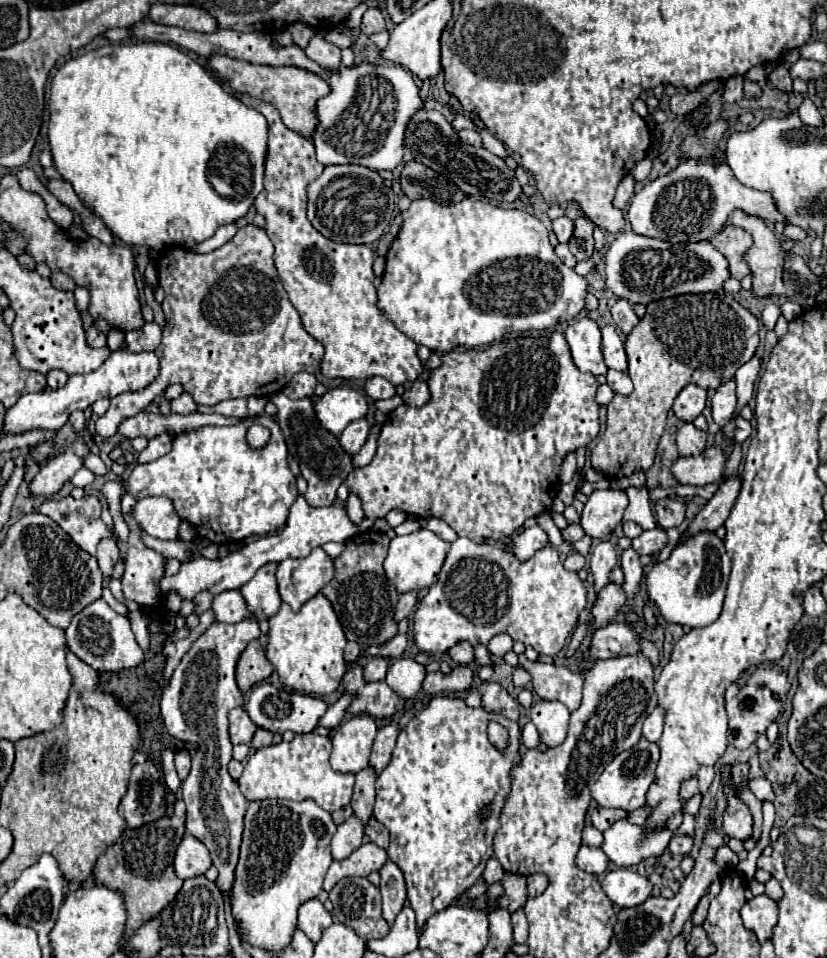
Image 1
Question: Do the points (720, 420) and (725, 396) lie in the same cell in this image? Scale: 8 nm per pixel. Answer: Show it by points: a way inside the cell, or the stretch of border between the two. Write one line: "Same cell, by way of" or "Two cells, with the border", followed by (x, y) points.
Same cell, by way of (716, 409)

